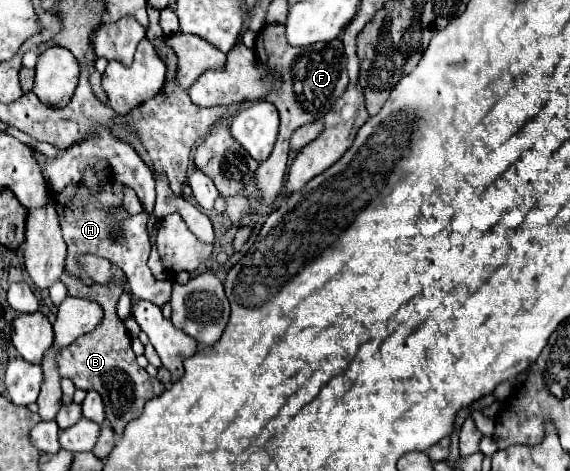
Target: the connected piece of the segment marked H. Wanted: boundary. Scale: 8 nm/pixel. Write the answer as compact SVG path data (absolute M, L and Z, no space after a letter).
M113 181L113 185L109 183L97 195L89 195L89 191L81 185L69 185L69 187L65 187L65 191L61 195L51 193L49 203L55 207L57 205L65 207L65 219L61 219L63 239L69 247L69 255L65 261L65 273L81 279L81 267L77 267L77 255L97 255L97 257L109 259L111 263L121 267L123 273L127 275L127 285L135 299L141 299L141 301L147 299L147 301L163 307L165 303L169 303L173 283L169 279L157 281L147 267L147 257L151 253L151 241L149 241L149 233L147 233L147 215L145 217L129 217L123 225L117 225L107 215L107 209L121 207L121 201L123 201L121 189L123 189L123 185Z

